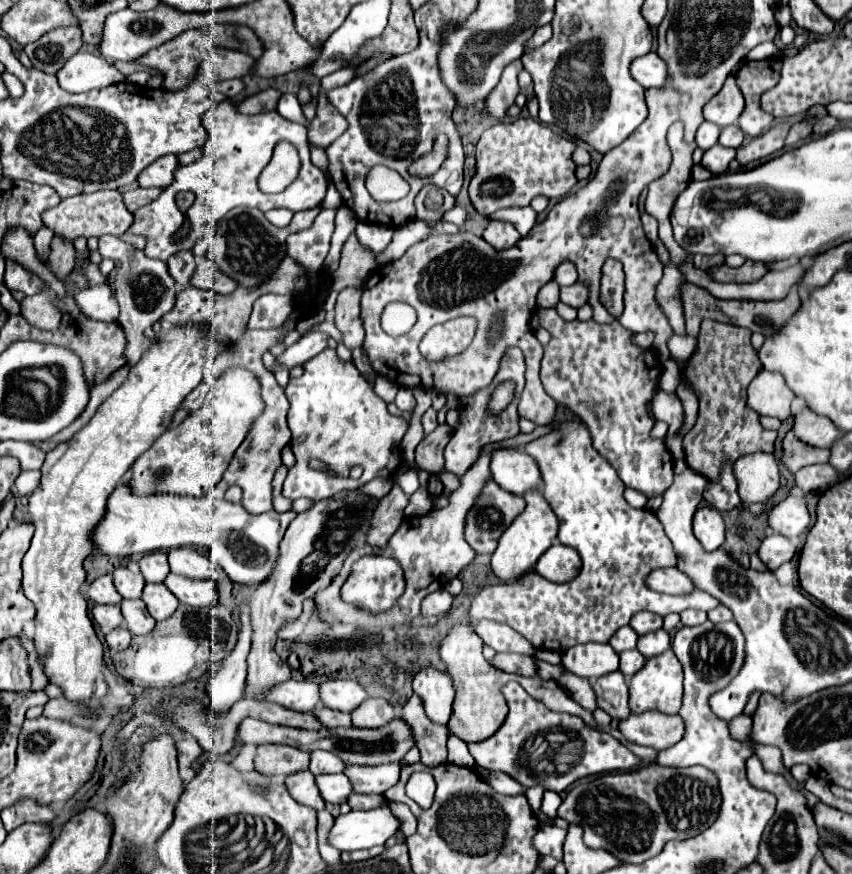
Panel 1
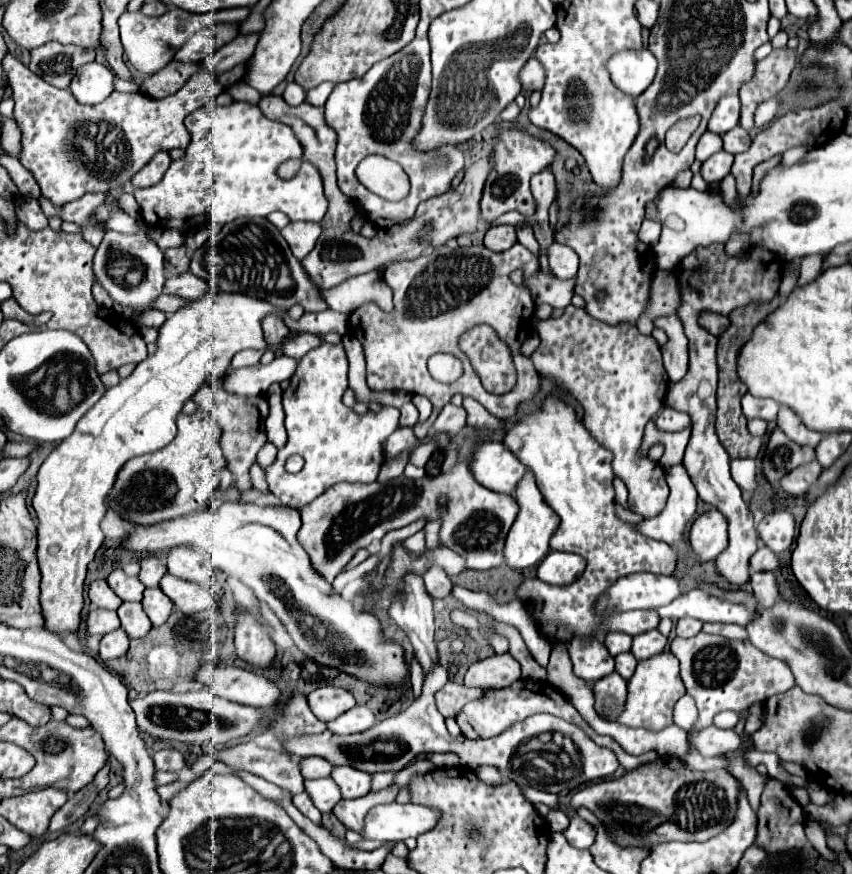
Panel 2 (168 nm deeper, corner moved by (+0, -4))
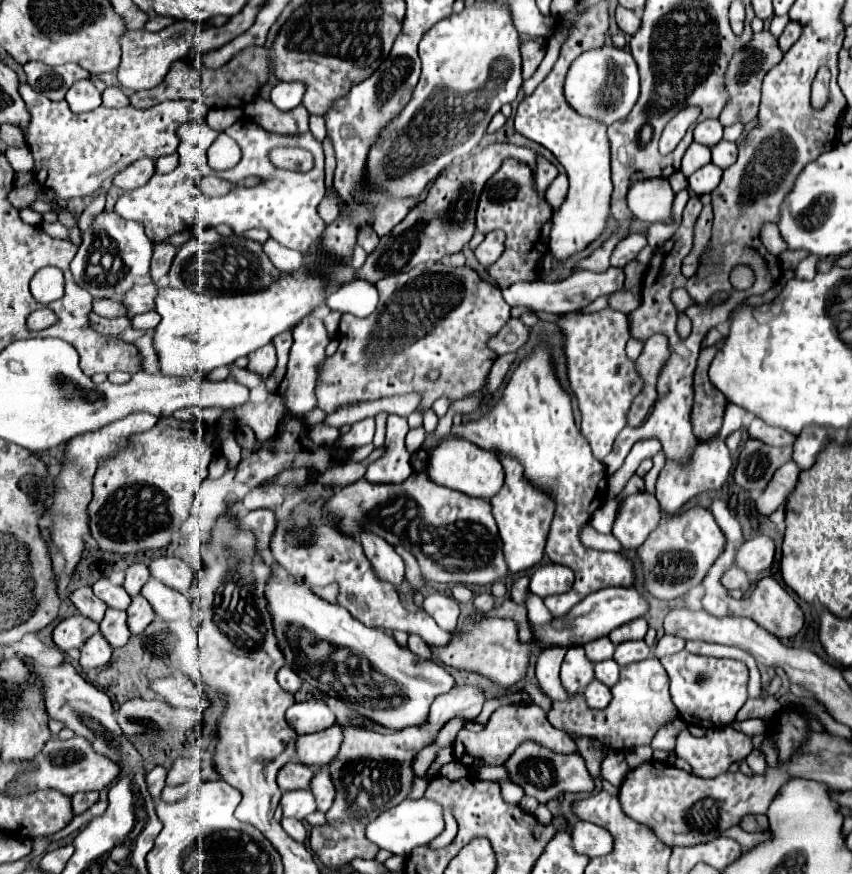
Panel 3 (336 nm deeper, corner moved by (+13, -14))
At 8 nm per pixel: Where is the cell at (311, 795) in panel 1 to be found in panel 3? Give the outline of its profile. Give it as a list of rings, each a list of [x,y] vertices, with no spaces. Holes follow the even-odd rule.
[[[282,818],[282,828],[286,830],[288,836],[292,836],[296,842],[304,842],[306,838],[306,828],[300,820],[296,818]]]

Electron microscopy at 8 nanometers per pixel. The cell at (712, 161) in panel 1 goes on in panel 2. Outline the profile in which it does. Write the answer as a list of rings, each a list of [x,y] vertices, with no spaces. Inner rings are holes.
[[[721,150],[721,152],[713,154],[709,160],[703,162],[703,166],[701,166],[701,176],[703,176],[709,184],[717,184],[717,182],[721,182],[721,180],[731,172],[731,164],[733,164],[733,154]]]

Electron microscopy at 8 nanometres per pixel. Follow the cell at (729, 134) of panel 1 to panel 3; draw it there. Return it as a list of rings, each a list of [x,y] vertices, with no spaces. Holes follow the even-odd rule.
[[[722,140],[722,142],[718,142],[718,144],[712,148],[712,162],[714,162],[716,166],[720,166],[722,170],[728,168],[728,166],[736,160],[736,156],[738,156],[738,148],[736,148],[734,142]]]

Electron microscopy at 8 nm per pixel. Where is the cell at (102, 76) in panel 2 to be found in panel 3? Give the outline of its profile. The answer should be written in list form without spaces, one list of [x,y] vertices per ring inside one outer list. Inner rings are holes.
[[[78,80],[74,86],[70,86],[66,102],[70,104],[72,112],[90,112],[102,104],[102,94],[90,80]]]

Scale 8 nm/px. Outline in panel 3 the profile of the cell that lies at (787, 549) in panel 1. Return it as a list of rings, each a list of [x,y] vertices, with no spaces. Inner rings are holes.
[[[734,566],[722,576],[720,582],[722,582],[722,586],[726,590],[742,590],[742,592],[746,592],[750,588],[750,580],[748,580],[746,572],[742,572],[742,570],[734,568]]]

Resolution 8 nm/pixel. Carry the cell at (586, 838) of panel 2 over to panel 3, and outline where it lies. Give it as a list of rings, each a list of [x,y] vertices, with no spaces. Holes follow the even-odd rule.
[[[578,822],[572,828],[572,838],[574,838],[574,848],[580,854],[588,854],[590,858],[606,856],[614,850],[612,834],[602,826],[594,826],[592,822]]]

